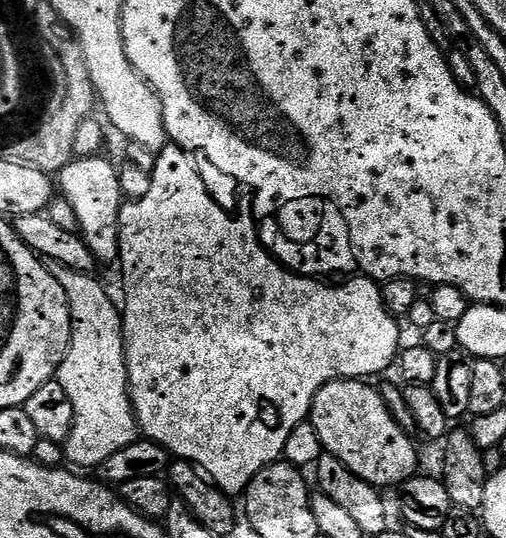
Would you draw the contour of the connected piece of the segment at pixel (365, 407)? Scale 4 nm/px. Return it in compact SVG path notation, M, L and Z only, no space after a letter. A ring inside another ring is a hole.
M358 378L355 380L333 380L330 384L324 384L324 386L319 390L319 394L315 394L313 399L313 408L309 412L309 420L315 426L315 430L319 434L321 439L322 449L328 455L339 458L339 462L343 462L343 466L347 466L353 473L359 478L363 478L368 484L374 484L377 488L382 490L388 490L389 487L394 484L394 486L400 486L405 483L405 481L410 480L412 476L418 475L419 468L417 468L417 448L413 445L414 437L410 433L405 432L399 426L399 422L395 422L395 418L391 414L391 410L385 404L384 398L381 397L380 391L375 387L372 388L372 383L366 382L364 379Z

